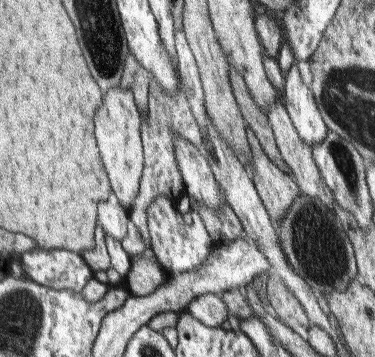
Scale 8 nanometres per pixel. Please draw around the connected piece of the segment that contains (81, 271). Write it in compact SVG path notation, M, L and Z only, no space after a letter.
M34 248L21 254L21 270L29 281L54 290L74 290L81 293L94 276L82 256L68 250Z

